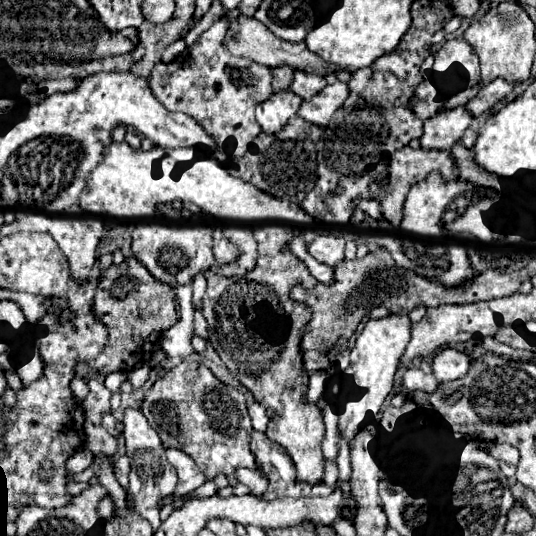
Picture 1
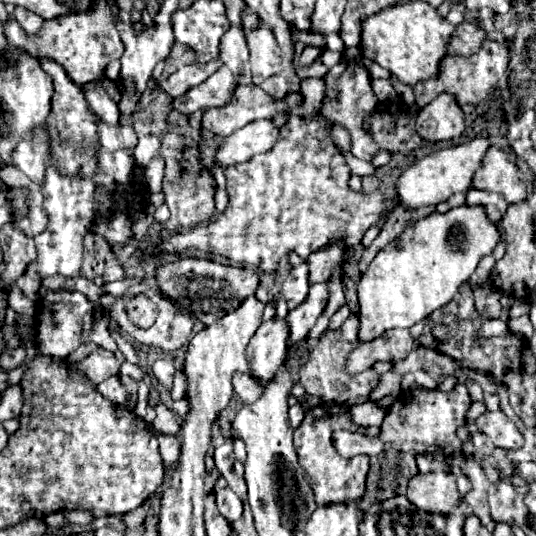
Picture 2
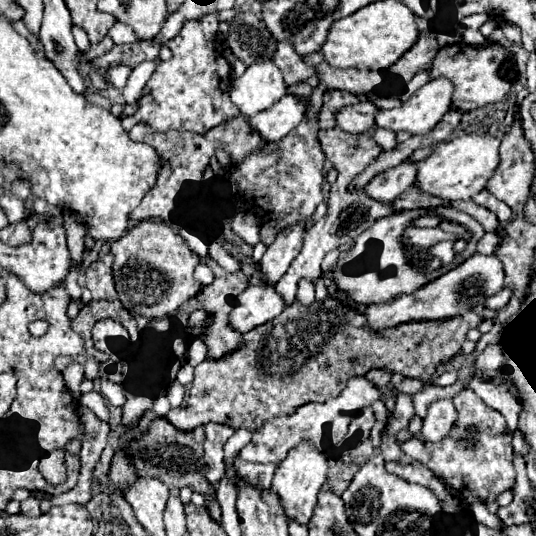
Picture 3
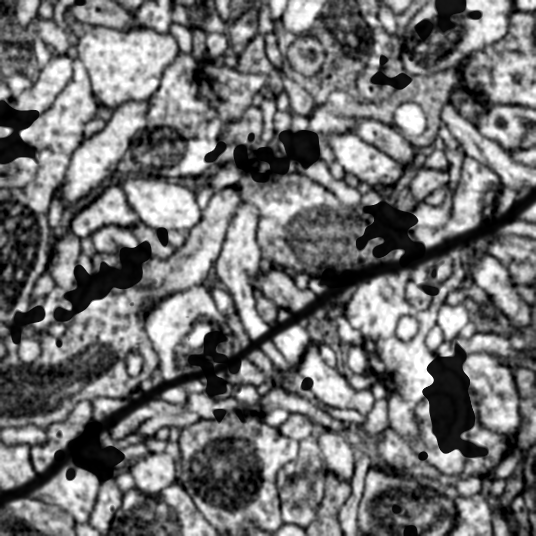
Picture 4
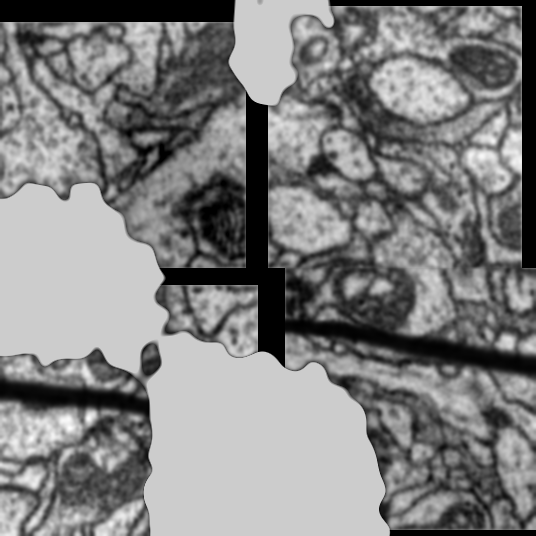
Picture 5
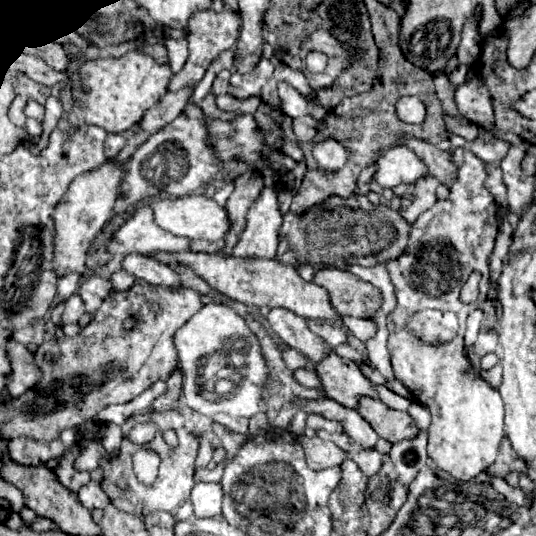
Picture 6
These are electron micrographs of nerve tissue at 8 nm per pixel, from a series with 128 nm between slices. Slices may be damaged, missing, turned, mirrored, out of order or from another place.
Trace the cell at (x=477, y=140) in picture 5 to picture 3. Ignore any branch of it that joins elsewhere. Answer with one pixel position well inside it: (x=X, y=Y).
(x=291, y=64)

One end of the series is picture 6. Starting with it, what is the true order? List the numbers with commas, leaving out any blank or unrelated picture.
6, 4, 2, 3, 5, 1

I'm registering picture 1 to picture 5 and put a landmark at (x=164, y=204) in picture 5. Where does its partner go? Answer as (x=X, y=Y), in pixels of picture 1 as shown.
(x=92, y=154)

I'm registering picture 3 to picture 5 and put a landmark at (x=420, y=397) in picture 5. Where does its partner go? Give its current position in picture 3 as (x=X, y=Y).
(x=404, y=383)

